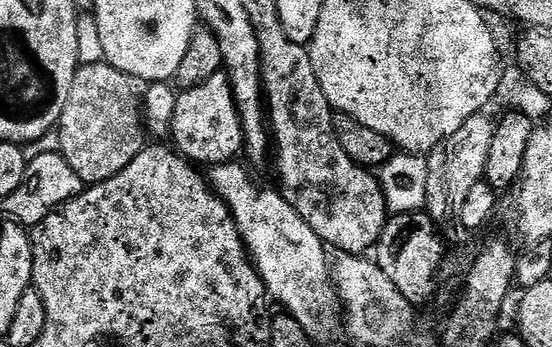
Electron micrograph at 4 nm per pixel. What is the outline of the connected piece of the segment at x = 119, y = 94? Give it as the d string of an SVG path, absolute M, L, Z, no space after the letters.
M110 62L103 63L85 63L77 68L68 109L58 125L58 151L70 166L74 166L74 174L78 174L88 186L106 182L114 178L114 174L126 170L126 166L130 166L146 147L142 96L139 91L136 93L133 77Z

